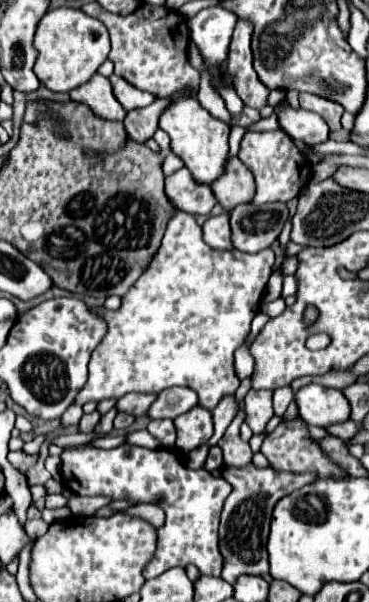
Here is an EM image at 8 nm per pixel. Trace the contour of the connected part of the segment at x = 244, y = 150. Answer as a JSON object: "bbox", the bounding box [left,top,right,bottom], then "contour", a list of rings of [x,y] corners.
{"bbox":[237,130,309,204],"contour":[[[249,130],[241,140],[237,156],[255,176],[255,196],[253,196],[251,204],[289,202],[289,200],[297,198],[301,194],[303,186],[307,184],[309,160],[305,164],[305,158],[299,152],[299,148],[281,130],[271,130],[271,132]]]}

